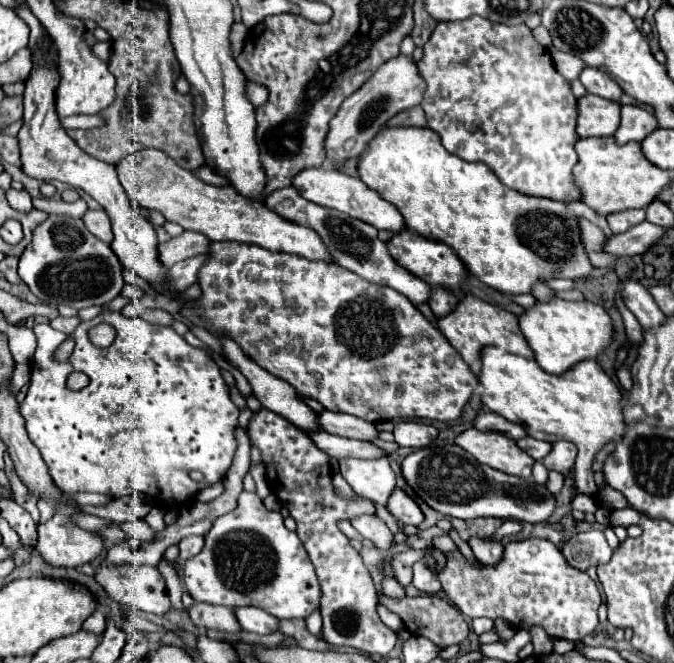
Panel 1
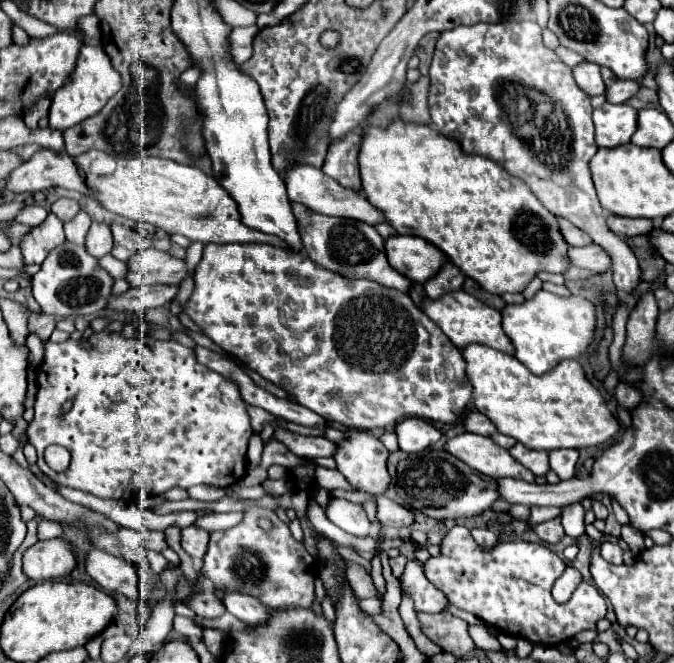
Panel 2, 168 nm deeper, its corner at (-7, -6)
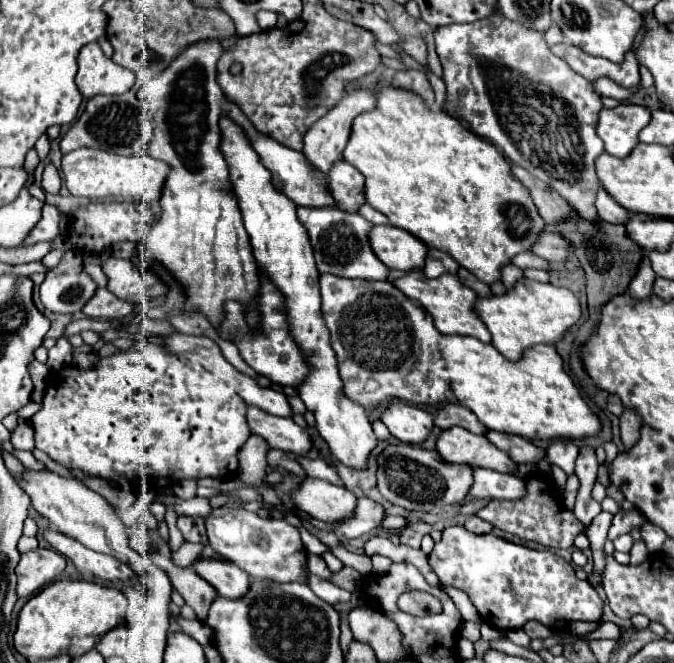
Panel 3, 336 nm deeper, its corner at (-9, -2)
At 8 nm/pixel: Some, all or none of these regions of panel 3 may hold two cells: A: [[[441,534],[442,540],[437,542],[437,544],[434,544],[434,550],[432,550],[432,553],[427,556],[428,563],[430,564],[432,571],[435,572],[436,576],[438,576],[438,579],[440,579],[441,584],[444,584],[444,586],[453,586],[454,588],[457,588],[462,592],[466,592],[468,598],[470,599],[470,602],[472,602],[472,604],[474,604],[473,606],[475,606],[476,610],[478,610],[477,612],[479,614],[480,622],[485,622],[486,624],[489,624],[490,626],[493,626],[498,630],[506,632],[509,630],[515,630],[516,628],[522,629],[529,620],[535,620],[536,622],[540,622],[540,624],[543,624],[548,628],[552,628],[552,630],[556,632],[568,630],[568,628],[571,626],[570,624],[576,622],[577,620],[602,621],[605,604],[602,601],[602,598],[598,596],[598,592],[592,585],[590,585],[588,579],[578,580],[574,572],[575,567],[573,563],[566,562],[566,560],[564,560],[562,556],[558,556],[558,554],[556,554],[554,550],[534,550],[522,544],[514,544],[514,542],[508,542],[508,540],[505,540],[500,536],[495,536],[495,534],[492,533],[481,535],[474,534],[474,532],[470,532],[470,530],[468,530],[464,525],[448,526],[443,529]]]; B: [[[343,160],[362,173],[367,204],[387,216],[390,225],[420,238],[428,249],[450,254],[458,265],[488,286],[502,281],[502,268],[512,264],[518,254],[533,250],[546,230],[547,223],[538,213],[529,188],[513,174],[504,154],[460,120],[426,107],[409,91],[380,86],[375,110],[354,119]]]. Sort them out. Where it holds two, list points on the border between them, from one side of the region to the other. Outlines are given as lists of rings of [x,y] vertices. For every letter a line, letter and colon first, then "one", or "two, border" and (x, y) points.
A: one
B: one

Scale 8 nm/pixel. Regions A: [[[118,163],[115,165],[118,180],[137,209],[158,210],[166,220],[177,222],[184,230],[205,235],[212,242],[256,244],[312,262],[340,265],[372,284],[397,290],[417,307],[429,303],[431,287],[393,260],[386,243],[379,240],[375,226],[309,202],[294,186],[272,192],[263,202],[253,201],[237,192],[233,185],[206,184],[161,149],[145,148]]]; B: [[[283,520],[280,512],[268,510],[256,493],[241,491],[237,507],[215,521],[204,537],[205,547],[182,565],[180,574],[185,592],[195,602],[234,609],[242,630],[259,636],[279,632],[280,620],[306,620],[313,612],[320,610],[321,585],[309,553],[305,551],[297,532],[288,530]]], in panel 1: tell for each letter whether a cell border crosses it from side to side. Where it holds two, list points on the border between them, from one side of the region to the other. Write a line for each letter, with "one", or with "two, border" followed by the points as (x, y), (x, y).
A: two, border (263, 201), (279, 215), (310, 227), (320, 237), (329, 254), (338, 264)
B: two, border (234, 609), (244, 606), (260, 607), (279, 620)

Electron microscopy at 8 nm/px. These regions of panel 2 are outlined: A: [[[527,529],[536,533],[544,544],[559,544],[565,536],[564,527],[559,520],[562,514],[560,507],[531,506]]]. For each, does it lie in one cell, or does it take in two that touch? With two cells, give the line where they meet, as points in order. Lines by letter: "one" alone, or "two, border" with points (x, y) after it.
A: two, border (558, 518), (534, 523), (530, 528)

